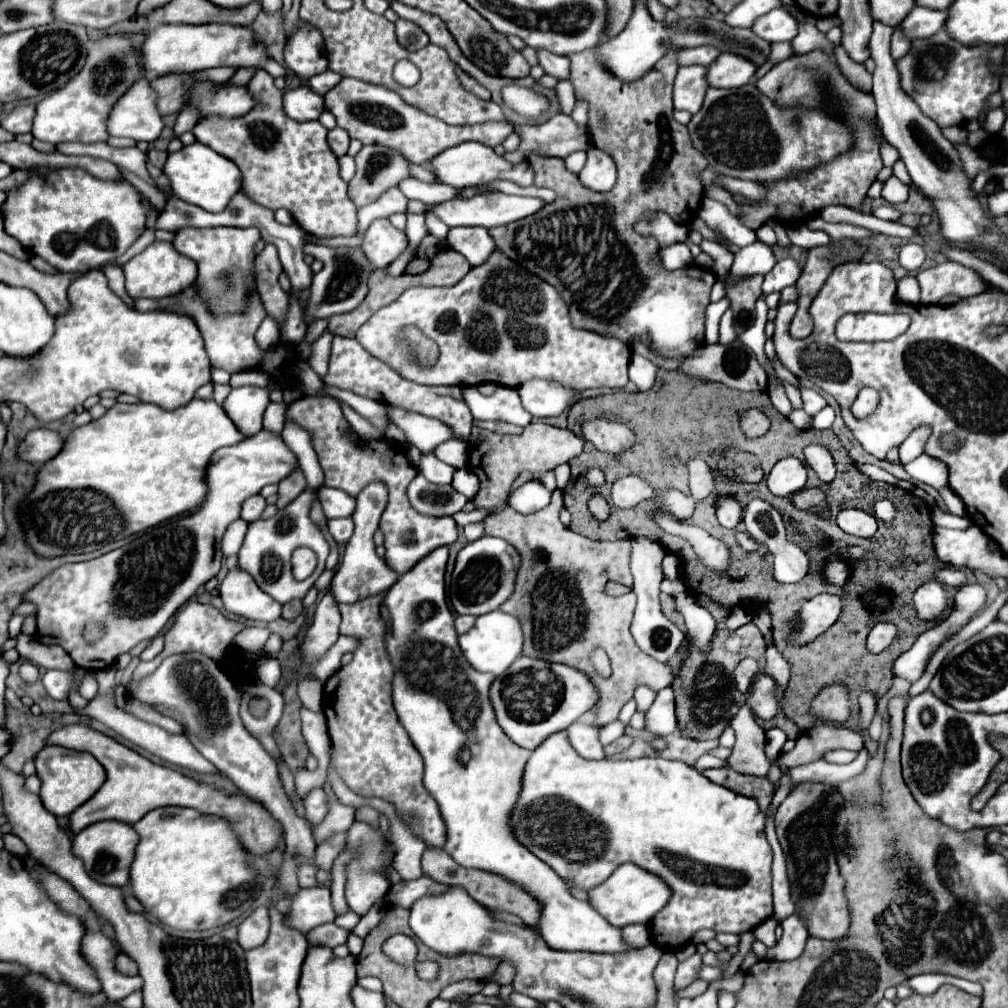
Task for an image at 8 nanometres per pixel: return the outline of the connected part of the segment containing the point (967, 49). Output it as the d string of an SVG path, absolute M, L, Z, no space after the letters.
M946 30L922 40L912 40L908 54L896 60L896 68L900 72L902 90L920 106L920 110L930 116L940 128L962 126L970 120L976 120L980 112L988 112L988 96L1000 90L1000 76L994 74L994 68L1000 66L1006 58L1006 46L958 46Z

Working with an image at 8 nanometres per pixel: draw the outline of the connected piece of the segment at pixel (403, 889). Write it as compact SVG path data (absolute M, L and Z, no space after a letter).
M426 876L418 878L418 880L410 880L410 882L398 882L392 886L392 890L388 892L388 904L400 904L404 908L410 908L420 896L426 894L444 894L446 888L444 884L438 884Z

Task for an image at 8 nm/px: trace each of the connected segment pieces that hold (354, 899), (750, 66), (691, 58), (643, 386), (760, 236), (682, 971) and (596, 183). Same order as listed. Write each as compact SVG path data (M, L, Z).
M358 820L348 830L348 844L346 844L346 848L358 848L360 856L354 862L350 862L350 866L348 866L346 902L348 902L348 908L352 912L356 912L358 916L364 916L372 908L376 898L380 898L382 894L386 894L390 890L390 882L380 874L380 870L384 866L388 866L388 860L382 856L384 840L386 840L386 836L380 830L374 830L372 826L368 826L364 822L358 822Z
M722 54L718 62L708 66L708 82L714 88L738 88L746 86L756 70L754 62L740 54Z
M700 46L700 48L682 48L678 50L678 64L686 66L686 64L704 64L708 66L710 62L714 62L722 52L714 50L714 46Z
M638 354L632 356L632 362L630 362L630 380L636 382L638 390L648 390L654 384L656 372L658 372L658 366L652 364L648 358L638 356Z
M767 224L756 230L756 237L759 241L767 245L774 245L776 243L776 233L774 229Z
M694 954L694 956L690 956L688 960L684 960L682 964L678 964L678 972L676 972L674 988L678 990L678 988L688 986L688 984L692 984L694 980L698 980L700 966L702 966L702 958L700 958L700 954Z
M590 148L586 154L588 154L586 166L578 174L580 182L588 190L608 192L614 186L614 182L616 182L616 166L614 166L614 160L606 152L602 152L598 148Z

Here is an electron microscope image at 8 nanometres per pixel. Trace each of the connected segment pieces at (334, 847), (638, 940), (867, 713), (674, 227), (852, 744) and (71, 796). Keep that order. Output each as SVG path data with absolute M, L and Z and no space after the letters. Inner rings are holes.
M337 833L323 841L316 848L315 864L317 867L331 871L333 862L346 844L346 833Z
M638 924L636 928L634 928L634 926L626 926L626 928L622 928L622 930L624 930L624 938L626 938L632 946L646 946L646 942L652 942L648 924Z
M870 692L860 694L860 720L862 720L862 724L870 724L872 716L874 716L874 710L876 710L874 696Z
M658 214L654 220L650 220L648 224L642 222L636 226L636 230L640 234L654 234L658 238L660 246L672 244L672 242L686 242L688 240L688 230L682 224L676 224L670 216L666 214Z
M816 722L816 726L803 732L796 739L793 750L778 754L774 764L784 766L784 768L794 768L800 764L810 764L814 760L820 760L830 750L840 750L840 748L860 750L862 746L864 746L864 740L858 732L838 726L838 724Z
M46 746L36 754L36 772L42 780L40 798L46 810L54 816L70 816L78 806L82 806L106 780L104 766L88 752L76 752L62 746Z

